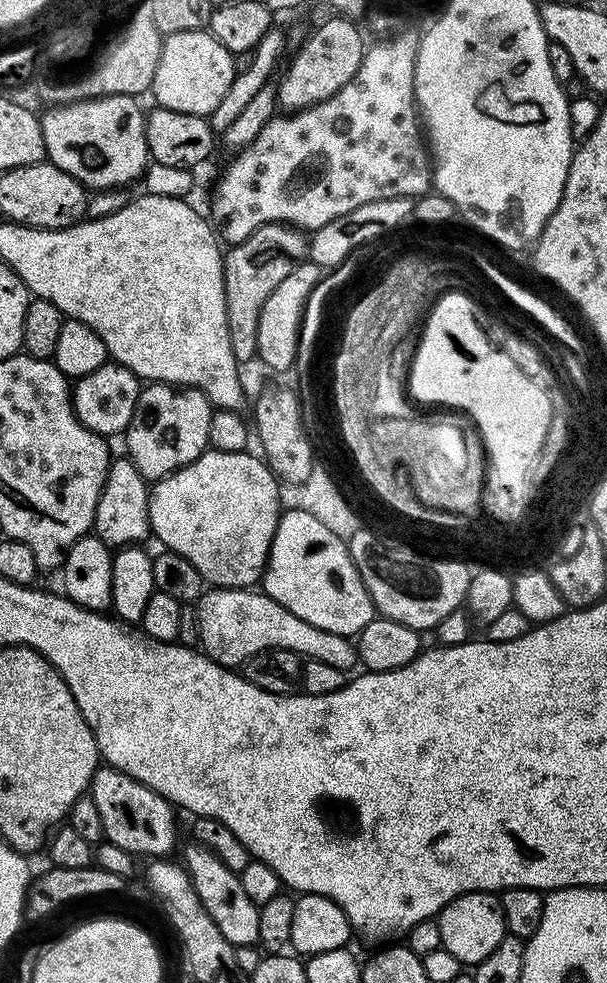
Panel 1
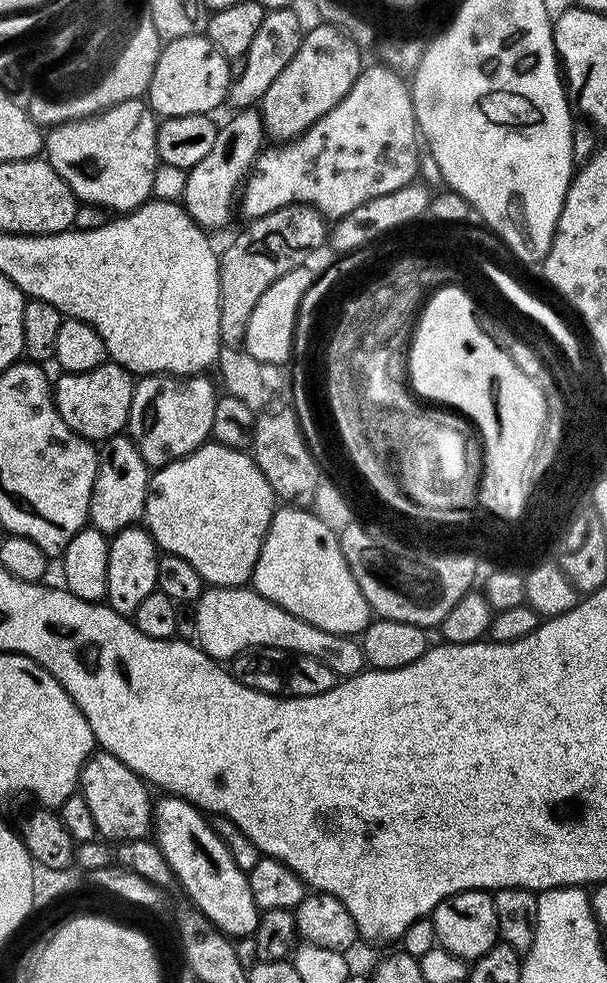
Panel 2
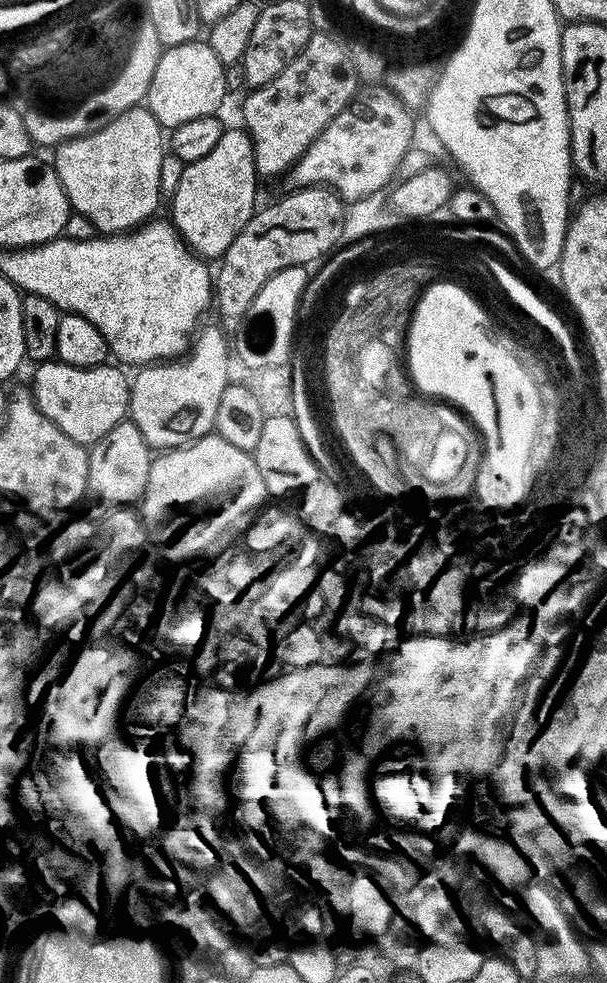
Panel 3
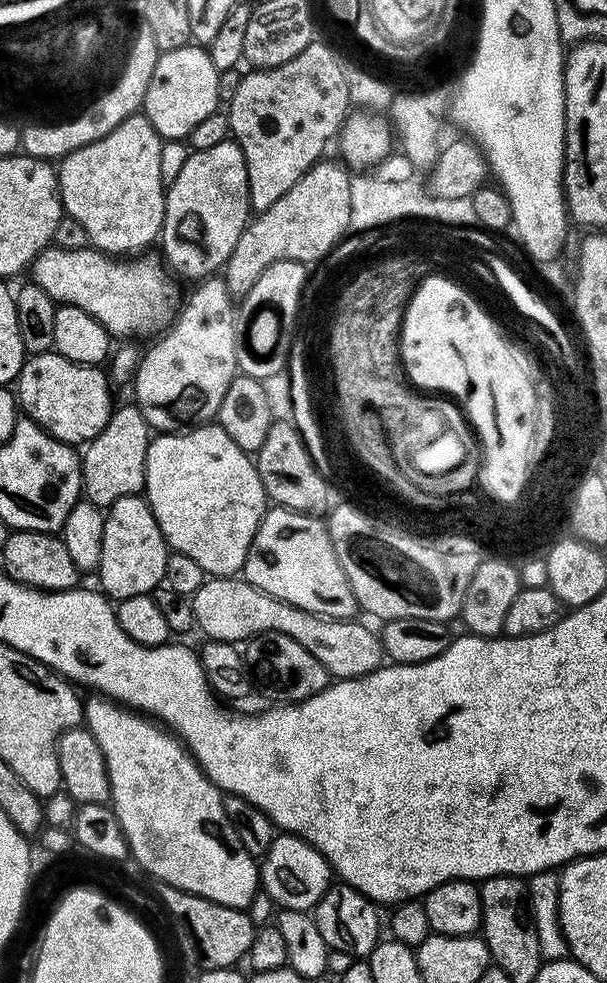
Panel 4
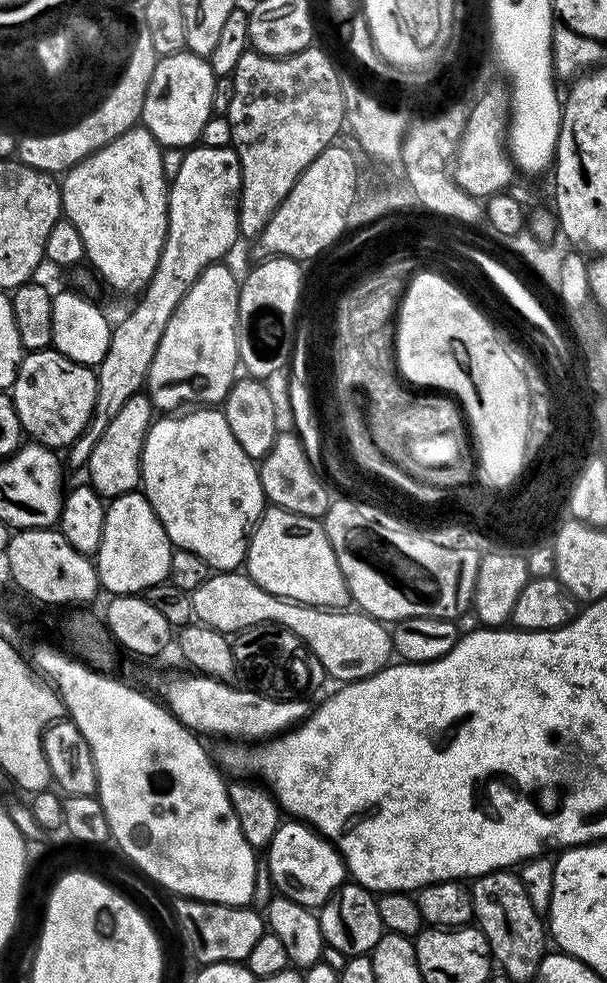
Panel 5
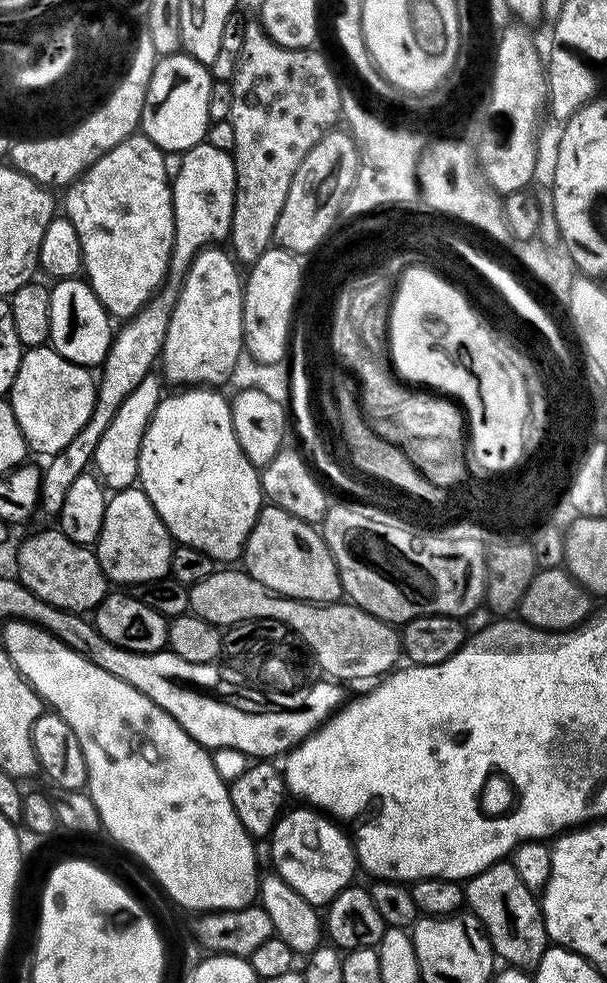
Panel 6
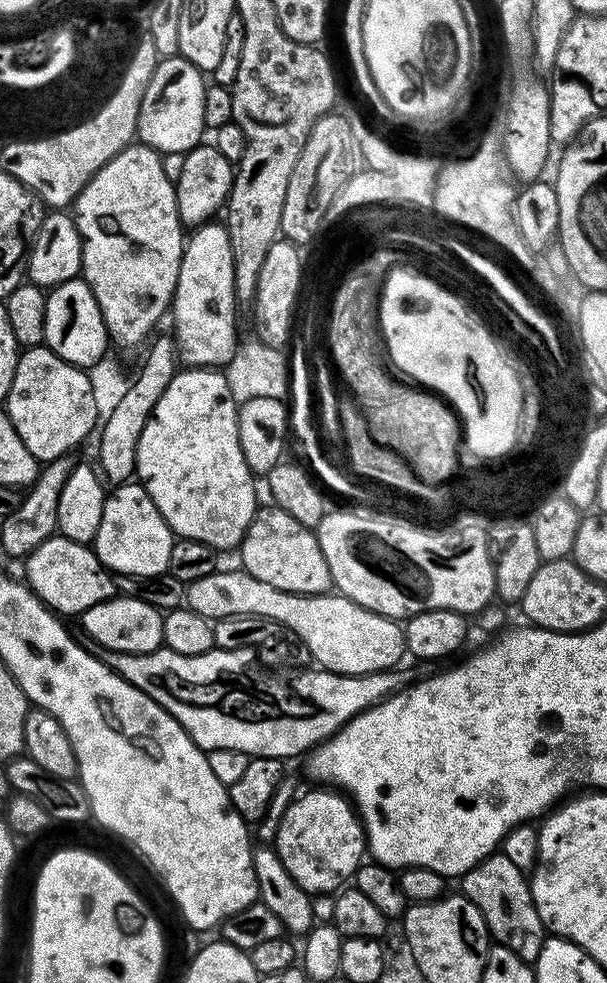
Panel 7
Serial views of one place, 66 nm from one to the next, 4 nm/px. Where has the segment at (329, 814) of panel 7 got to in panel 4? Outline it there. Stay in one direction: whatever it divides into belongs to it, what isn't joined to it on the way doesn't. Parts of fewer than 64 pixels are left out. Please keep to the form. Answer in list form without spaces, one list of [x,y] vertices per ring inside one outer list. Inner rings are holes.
[[[277,835],[276,841],[258,864],[258,884],[263,895],[265,892],[274,903],[280,904],[276,906],[281,909],[311,913],[328,892],[333,880],[334,873],[326,857],[301,836]]]

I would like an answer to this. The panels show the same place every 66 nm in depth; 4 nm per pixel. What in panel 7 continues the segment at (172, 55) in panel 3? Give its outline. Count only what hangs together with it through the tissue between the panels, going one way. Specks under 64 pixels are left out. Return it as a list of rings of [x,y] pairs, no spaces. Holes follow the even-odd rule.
[[[177,54],[161,59],[142,94],[142,106],[138,110],[138,126],[136,127],[139,143],[155,148],[161,154],[167,154],[167,152],[183,154],[201,143],[205,139],[204,135],[206,135],[206,129],[202,122],[202,102],[204,101],[205,87],[205,73],[198,71],[183,56]]]

